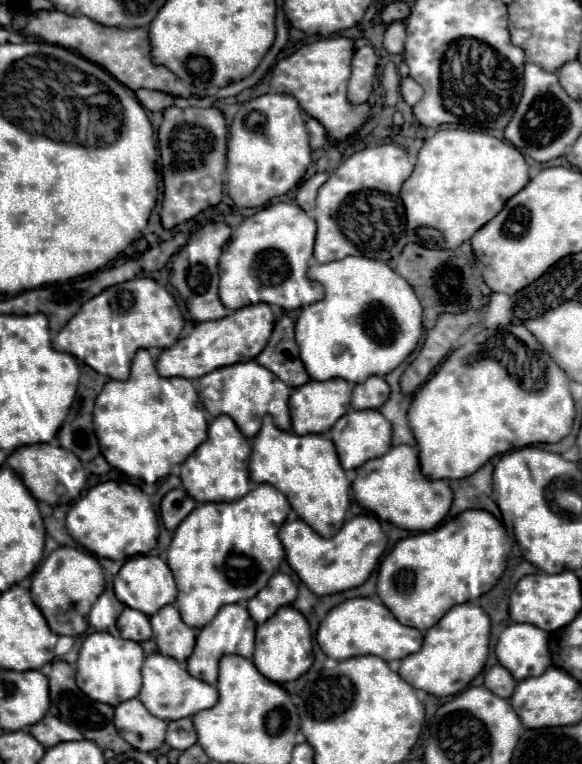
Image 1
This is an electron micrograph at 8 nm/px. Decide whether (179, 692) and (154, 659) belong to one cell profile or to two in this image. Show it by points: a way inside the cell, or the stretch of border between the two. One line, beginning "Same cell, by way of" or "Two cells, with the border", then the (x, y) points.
Same cell, by way of (169, 679)

